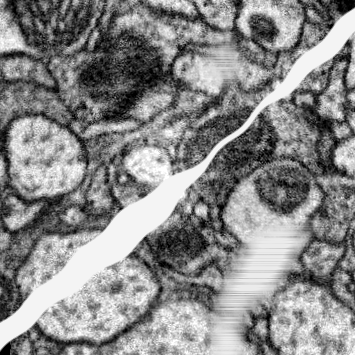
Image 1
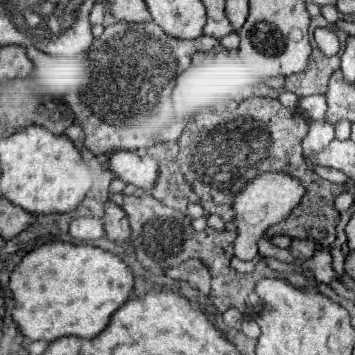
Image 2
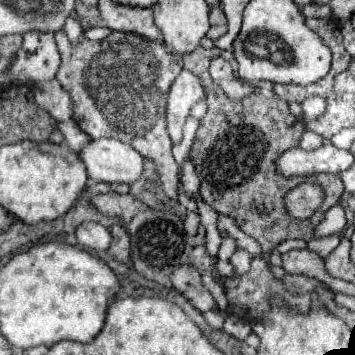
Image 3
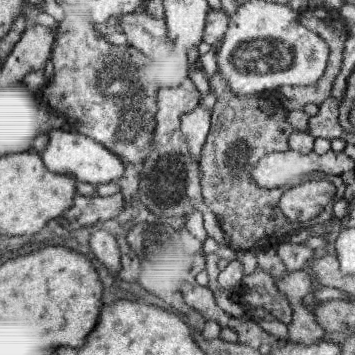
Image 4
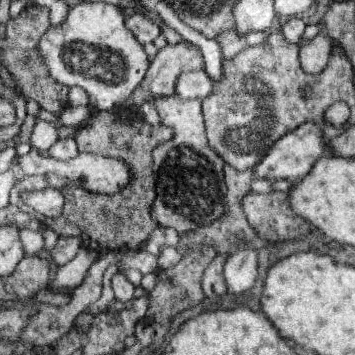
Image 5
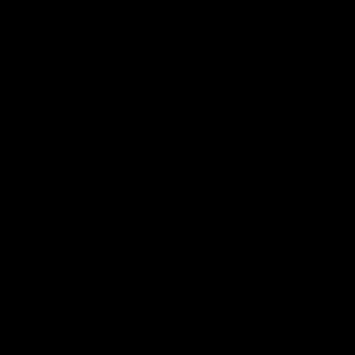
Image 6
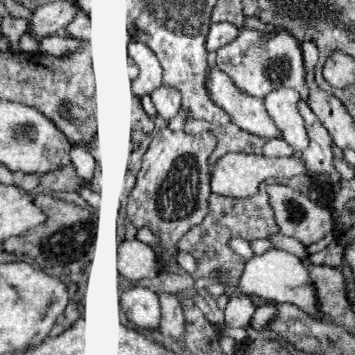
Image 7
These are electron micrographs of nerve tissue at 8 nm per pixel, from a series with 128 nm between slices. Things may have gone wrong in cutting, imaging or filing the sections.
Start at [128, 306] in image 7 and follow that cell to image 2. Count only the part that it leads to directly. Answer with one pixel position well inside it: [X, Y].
[84, 230]

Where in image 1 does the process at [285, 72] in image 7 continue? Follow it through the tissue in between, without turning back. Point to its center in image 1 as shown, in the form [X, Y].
[270, 13]

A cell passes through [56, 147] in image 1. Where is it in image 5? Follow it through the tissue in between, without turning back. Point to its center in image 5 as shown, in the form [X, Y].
[345, 200]

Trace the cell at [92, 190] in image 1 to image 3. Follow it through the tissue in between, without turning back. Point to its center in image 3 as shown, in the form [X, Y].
[121, 242]

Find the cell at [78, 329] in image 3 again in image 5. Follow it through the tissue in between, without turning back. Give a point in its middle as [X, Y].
[332, 309]

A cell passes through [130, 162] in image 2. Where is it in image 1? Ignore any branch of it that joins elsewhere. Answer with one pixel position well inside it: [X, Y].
[149, 165]

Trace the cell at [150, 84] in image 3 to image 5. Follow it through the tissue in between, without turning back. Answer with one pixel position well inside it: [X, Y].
[259, 97]

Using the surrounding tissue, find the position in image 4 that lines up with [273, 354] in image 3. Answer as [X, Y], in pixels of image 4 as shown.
[273, 354]

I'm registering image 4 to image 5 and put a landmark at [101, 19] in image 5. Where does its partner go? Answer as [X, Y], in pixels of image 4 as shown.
[253, 19]

